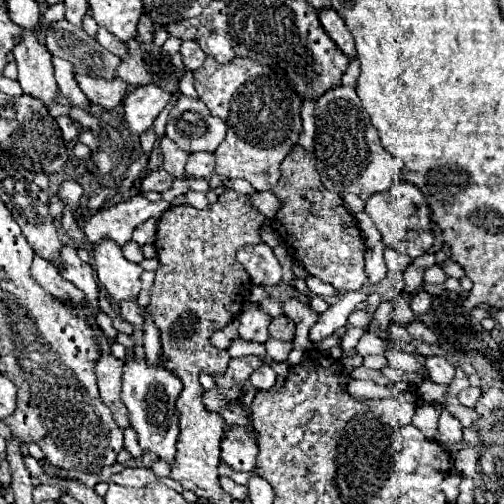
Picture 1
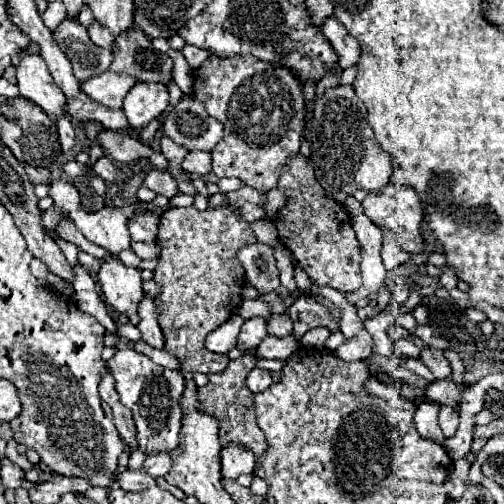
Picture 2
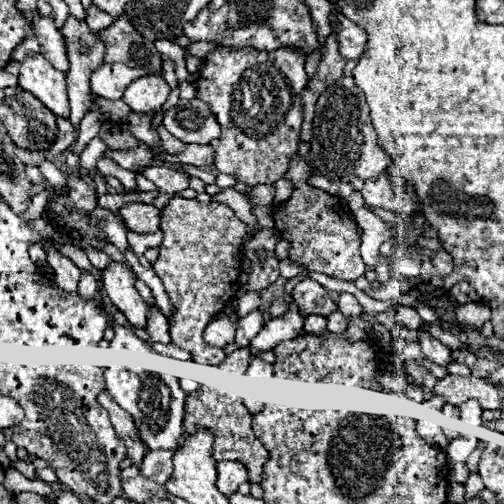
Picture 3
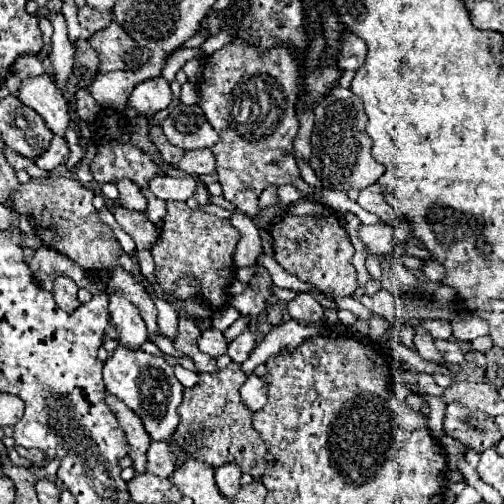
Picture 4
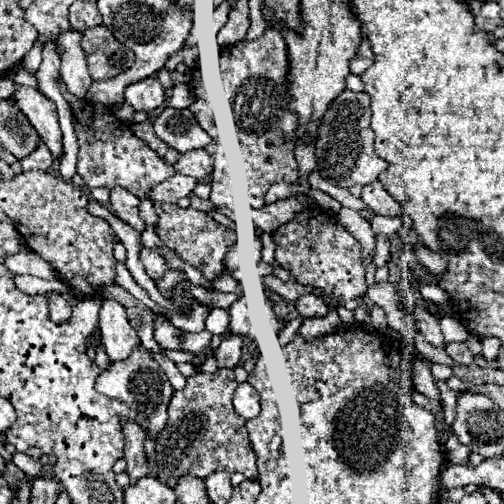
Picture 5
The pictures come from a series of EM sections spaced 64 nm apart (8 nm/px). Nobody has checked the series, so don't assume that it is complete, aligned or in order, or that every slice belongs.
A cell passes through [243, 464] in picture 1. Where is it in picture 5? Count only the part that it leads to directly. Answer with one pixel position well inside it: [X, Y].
[219, 487]

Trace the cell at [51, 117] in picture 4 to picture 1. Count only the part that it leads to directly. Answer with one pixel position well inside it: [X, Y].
[36, 73]

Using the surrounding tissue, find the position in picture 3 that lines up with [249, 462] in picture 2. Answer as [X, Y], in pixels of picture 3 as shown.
[248, 470]

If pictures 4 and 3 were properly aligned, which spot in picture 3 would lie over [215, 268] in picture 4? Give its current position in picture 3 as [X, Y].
[217, 259]

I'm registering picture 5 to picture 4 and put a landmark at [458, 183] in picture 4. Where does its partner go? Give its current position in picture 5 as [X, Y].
[466, 181]

